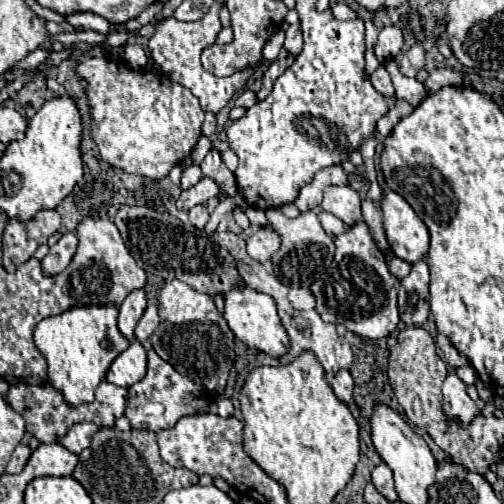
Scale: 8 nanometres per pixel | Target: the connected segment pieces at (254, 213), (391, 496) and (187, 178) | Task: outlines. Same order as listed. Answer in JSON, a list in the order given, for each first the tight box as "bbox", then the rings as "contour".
[{"bbox":[246,207,270,229],"contour":[[[250,207],[250,209],[246,209],[246,215],[250,217],[250,223],[252,223],[252,225],[270,229],[270,225],[268,225],[268,219],[266,219],[266,215],[264,215],[264,211],[262,211],[262,209],[254,209],[254,207]]]},{"bbox":[372,463,398,503],"contour":[[[380,463],[380,465],[372,471],[372,483],[374,483],[374,487],[376,487],[390,503],[394,503],[394,501],[398,499],[396,489],[394,489],[394,485],[392,485],[392,471],[388,469],[388,465]]]},{"bbox":[182,165,202,189],"contour":[[[188,165],[184,171],[182,171],[182,189],[188,189],[192,185],[196,185],[198,181],[202,179],[202,171],[198,165]]]}]

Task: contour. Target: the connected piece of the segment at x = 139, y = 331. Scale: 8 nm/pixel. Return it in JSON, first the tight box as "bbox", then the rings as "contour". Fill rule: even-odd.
{"bbox":[136,303,158,343],"contour":[[[150,303],[148,309],[144,311],[142,319],[136,325],[136,339],[140,343],[146,343],[150,339],[150,335],[154,333],[156,327],[158,327],[158,307],[154,303]]]}

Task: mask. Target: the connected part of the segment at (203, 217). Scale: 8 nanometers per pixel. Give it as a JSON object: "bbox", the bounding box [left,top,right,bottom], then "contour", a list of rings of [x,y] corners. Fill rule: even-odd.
{"bbox":[188,205,208,229],"contour":[[[196,205],[188,211],[188,217],[190,217],[190,223],[196,227],[196,229],[204,229],[204,225],[208,223],[208,211],[204,205]]]}

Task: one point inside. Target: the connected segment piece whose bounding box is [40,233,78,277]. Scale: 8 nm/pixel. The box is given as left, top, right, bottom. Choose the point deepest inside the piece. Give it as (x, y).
(59, 257)

